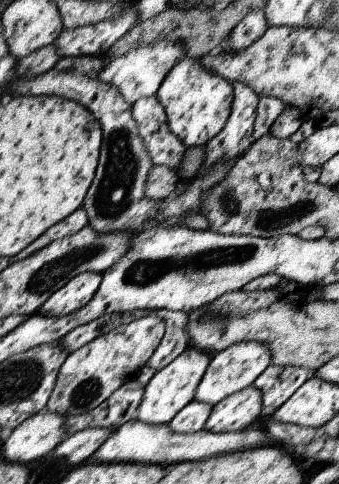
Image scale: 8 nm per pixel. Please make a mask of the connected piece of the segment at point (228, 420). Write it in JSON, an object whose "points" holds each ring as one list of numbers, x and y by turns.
{"points":[[254,384,247,386,215,404,204,429,231,433,259,426,264,412,262,401,260,388]]}

